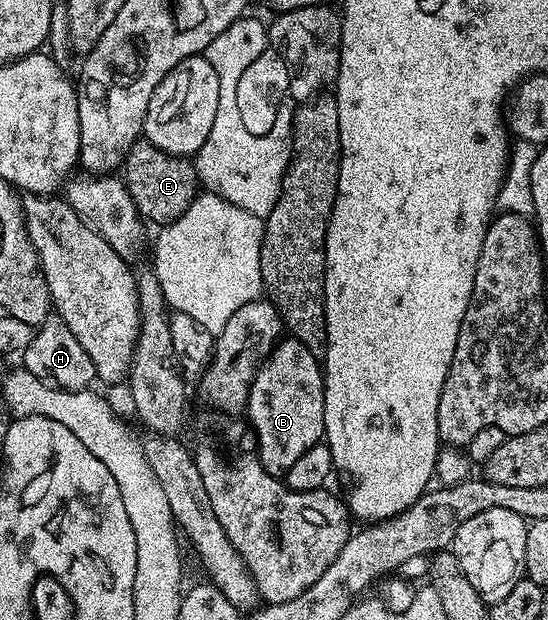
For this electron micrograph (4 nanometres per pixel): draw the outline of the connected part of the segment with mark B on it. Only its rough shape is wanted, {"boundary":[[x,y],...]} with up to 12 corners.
{"boundary":[[282,337],[249,386],[271,476],[325,432],[318,355]]}

